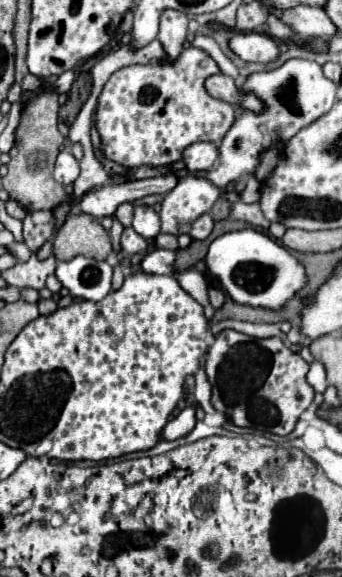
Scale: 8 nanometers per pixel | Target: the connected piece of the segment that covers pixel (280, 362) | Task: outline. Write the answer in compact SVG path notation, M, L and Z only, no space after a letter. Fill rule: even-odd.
M232 329L220 331L206 353L206 375L214 387L212 405L218 411L224 411L234 421L234 425L254 427L258 431L276 435L288 435L294 429L302 411L306 411L314 399L314 389L306 381L308 369L310 365L298 353L292 353L278 337L254 339Z

